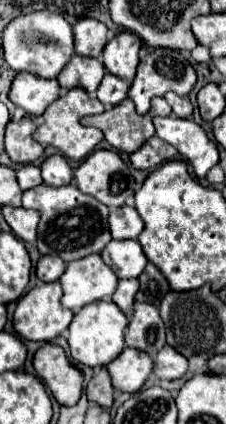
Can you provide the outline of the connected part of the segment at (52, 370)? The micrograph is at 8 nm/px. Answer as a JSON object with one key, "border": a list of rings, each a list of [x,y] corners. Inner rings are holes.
{"border":[[[44,344],[34,354],[34,370],[46,382],[52,396],[62,406],[78,404],[82,396],[84,376],[70,364],[66,352],[56,344]]]}

